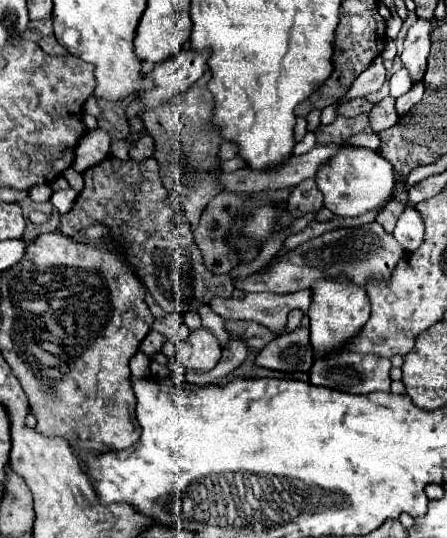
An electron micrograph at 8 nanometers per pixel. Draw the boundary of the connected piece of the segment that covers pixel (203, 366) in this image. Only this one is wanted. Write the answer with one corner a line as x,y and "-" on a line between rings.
199,329
193,331
185,343
177,345
177,359
185,371
193,369
205,373
219,363
221,347
207,329

